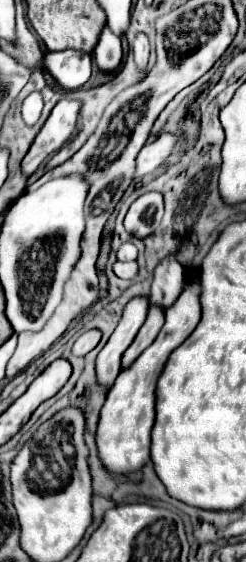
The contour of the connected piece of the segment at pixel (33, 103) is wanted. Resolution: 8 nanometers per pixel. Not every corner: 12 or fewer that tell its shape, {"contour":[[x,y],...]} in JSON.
{"contour":[[33,91],[23,101],[23,119],[35,125],[41,117],[43,99]]}

